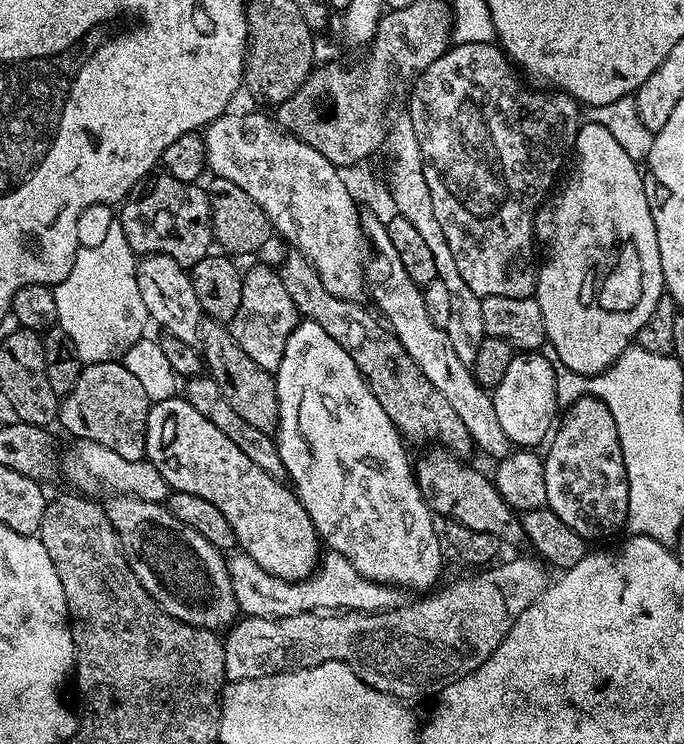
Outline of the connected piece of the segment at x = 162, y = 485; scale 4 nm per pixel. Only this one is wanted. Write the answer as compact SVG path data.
M77 439L72 448L72 456L63 457L62 472L65 472L81 493L106 491L107 494L119 494L121 496L137 496L146 502L155 504L167 501L170 495L168 483L158 474L155 466L147 460L127 460L122 458L113 448L102 446L93 440Z

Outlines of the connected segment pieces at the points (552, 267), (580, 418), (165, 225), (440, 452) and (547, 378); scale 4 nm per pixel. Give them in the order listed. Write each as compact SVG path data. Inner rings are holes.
M595 122L581 123L578 134L576 135L576 142L574 145L574 160L576 156L576 169L572 172L572 180L568 180L564 184L564 189L560 193L557 191L551 198L545 199L544 203L540 205L540 209L536 212L536 234L535 239L549 252L548 261L541 263L538 268L538 275L536 278L536 290L534 293L534 299L538 302L538 306L542 306L542 318L546 322L546 340L552 348L556 351L555 359L559 361L563 367L570 372L576 372L579 376L599 376L601 372L605 372L608 368L611 368L615 364L618 357L630 347L630 345L637 339L637 332L642 330L646 326L648 319L655 314L656 303L658 303L660 296L665 295L666 289L664 287L664 275L662 274L662 262L660 261L660 255L658 254L658 234L656 233L656 227L654 226L654 218L650 218L650 202L646 202L646 190L644 189L644 177L641 169L639 168L637 161L630 158L630 154L626 154L626 150L622 150L622 146L618 146L618 141L614 139L614 134L610 134L610 130L606 130L606 126Z
M582 396L567 405L565 412L568 413L565 414L564 421L561 424L559 421L547 445L548 456L543 457L548 499L546 506L554 514L558 514L558 518L562 518L562 522L566 522L570 530L584 537L585 541L592 542L599 536L608 536L620 527L625 527L628 518L628 475L624 469L624 455L620 449L616 423L603 401L597 400L595 396Z
M167 174L159 175L153 175L139 191L123 201L124 209L121 212L119 209L118 219L135 253L169 256L183 268L191 269L214 248L209 193L203 187L200 189L199 183L187 184Z
M432 446L427 450L429 452L416 461L414 475L420 493L437 517L445 516L445 521L470 526L470 530L478 530L482 534L490 534L505 545L525 543L521 517L504 503L502 494L489 477L487 480L478 469L464 464L468 462L439 446Z
M536 350L513 355L502 382L491 393L498 426L502 426L508 441L524 450L535 449L535 444L543 445L549 439L554 428L552 415L558 409L558 368L551 359L540 355L544 354Z

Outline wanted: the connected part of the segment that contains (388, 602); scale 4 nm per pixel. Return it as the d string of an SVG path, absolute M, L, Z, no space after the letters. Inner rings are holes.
M331 550L323 553L322 559L312 575L304 580L283 580L258 566L254 558L237 554L229 555L228 573L234 586L234 598L237 609L245 617L293 616L303 612L323 613L325 610L343 610L346 612L388 612L405 603L405 593L391 584L380 584L377 580L368 580L342 554Z

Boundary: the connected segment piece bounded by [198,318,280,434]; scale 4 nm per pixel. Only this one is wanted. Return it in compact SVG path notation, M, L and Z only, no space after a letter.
M211 318L201 319L199 334L198 348L202 353L207 375L211 376L214 382L218 382L226 402L230 402L230 406L234 406L234 410L238 410L238 414L242 414L242 418L250 422L250 426L258 426L258 430L269 434L275 433L280 419L275 375L255 364L237 346L231 327L227 323Z

